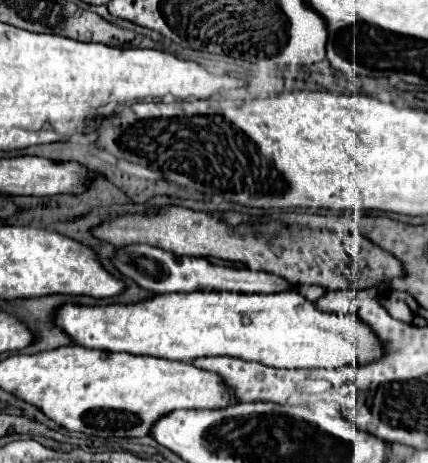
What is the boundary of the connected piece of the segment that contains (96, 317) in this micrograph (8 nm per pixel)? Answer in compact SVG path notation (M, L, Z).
M190 292L190 294L158 294L150 300L144 300L140 304L110 304L110 306L62 306L58 310L58 326L74 338L76 344L82 344L86 348L106 350L106 352L128 352L128 354L142 354L142 356L154 356L154 358L166 358L166 360L180 360L180 362L192 362L194 358L202 356L232 356L240 360L260 362L264 366L272 368L338 368L338 366L358 366L358 364L370 364L376 358L382 358L386 354L386 346L380 342L376 332L360 320L358 314L334 314L334 312L322 312L314 302L308 302L300 294L238 294L238 292Z

